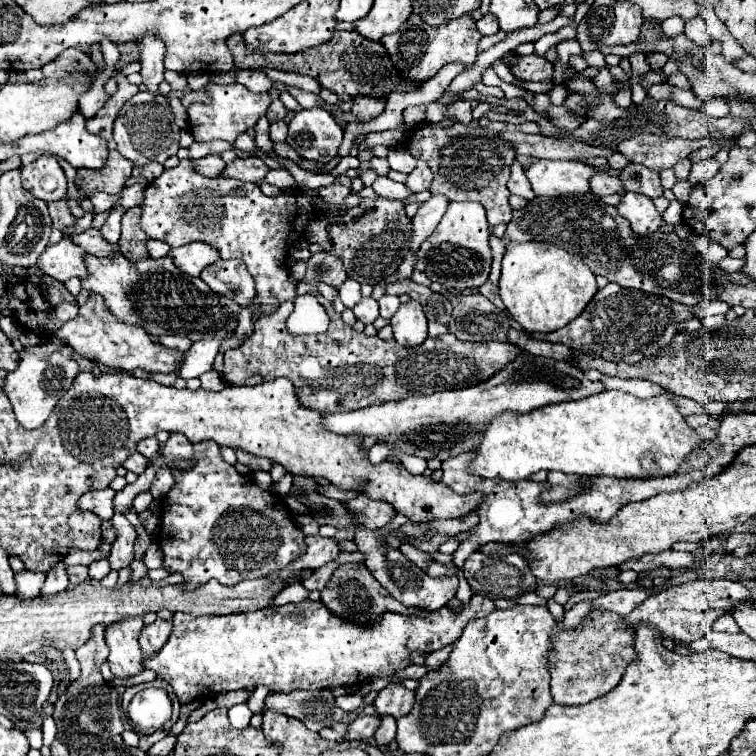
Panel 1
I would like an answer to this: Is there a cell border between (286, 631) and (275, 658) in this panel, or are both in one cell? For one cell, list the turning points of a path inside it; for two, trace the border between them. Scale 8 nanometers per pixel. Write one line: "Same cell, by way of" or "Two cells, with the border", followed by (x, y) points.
Same cell, by way of (277, 645)

